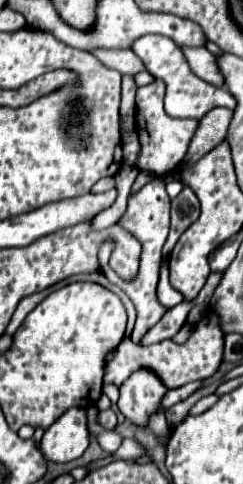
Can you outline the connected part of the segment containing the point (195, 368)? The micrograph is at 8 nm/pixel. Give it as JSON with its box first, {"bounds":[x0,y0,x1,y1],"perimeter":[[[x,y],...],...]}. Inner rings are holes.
{"bounds":[104,309,224,389],"perimeter":[[[206,309],[202,319],[194,327],[194,333],[190,335],[190,339],[184,345],[178,345],[172,339],[168,339],[168,341],[160,341],[152,347],[138,347],[136,343],[132,343],[126,337],[116,347],[116,351],[118,351],[116,359],[112,359],[112,363],[106,365],[104,383],[112,383],[116,387],[122,387],[122,383],[134,371],[138,371],[140,367],[148,367],[148,371],[152,371],[168,389],[176,389],[176,387],[182,387],[190,381],[208,379],[218,371],[218,367],[222,363],[222,351],[224,351],[224,333],[222,333],[220,317],[216,315],[216,311]]]}

